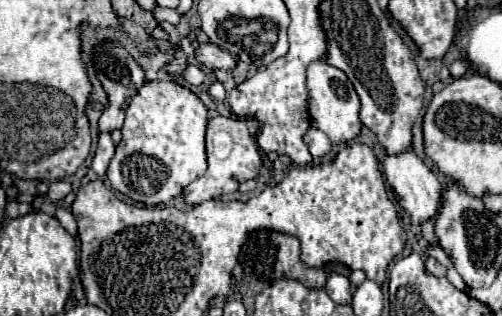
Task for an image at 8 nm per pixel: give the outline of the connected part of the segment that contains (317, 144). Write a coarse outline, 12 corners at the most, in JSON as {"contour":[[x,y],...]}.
{"contour":[[310,126],[304,142],[314,158],[332,150],[330,138]]}

